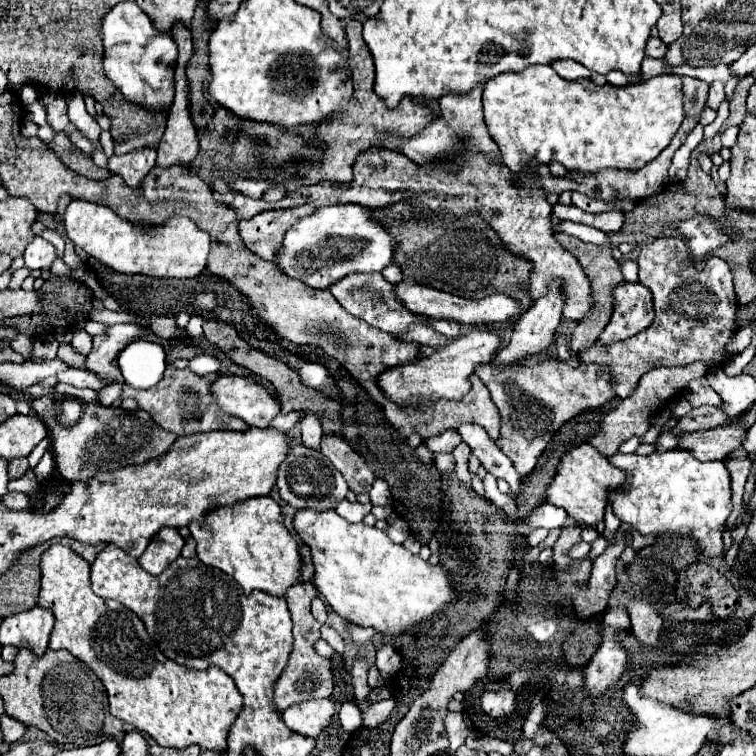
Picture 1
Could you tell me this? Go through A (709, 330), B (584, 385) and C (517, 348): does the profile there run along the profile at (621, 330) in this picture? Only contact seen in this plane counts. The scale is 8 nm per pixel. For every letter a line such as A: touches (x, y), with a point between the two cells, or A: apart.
A: touches (644, 328)
B: apart
C: apart

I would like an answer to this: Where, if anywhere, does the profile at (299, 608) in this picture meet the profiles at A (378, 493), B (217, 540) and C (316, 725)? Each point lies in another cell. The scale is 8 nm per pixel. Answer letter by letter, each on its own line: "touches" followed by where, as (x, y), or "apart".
A: apart
B: touches (291, 586)
C: touches (306, 700)

